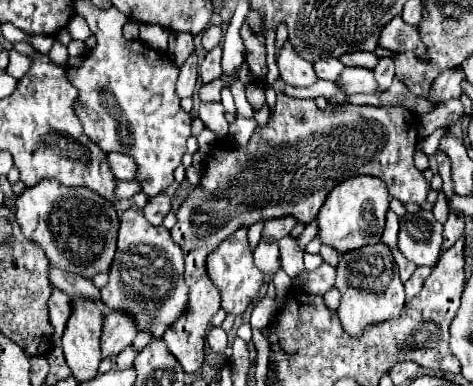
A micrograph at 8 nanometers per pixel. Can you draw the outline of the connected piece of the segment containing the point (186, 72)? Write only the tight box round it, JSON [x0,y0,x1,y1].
[178,55,198,97]

